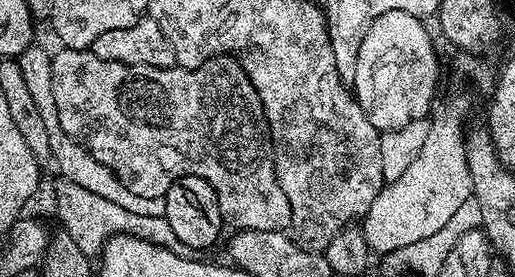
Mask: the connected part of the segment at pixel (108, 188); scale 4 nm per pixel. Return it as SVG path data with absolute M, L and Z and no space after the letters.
M33 45L25 49L18 57L22 78L26 80L26 85L30 88L30 97L34 97L34 105L38 107L38 113L49 124L46 134L50 137L50 149L52 159L56 167L61 171L63 178L74 185L80 185L83 189L88 189L90 193L103 197L104 200L114 201L117 205L122 205L123 209L130 209L133 213L140 213L143 216L164 217L166 213L166 201L164 197L141 197L138 193L130 193L118 177L102 161L94 161L91 157L86 157L85 149L78 141L74 141L58 124L58 109L54 105L54 93L52 92L52 55L44 52L39 45Z

